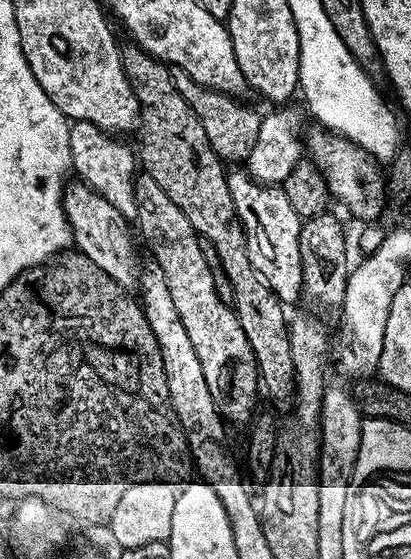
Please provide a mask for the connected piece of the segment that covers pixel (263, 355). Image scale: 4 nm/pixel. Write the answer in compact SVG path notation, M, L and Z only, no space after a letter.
M135 44L123 47L120 55L126 80L134 92L134 96L140 105L140 121L138 123L138 135L140 134L140 150L138 146L138 162L143 173L150 177L182 208L186 220L195 228L204 242L214 244L214 252L222 264L222 272L226 272L226 280L230 280L232 289L232 301L230 303L238 316L238 324L242 324L242 332L246 332L246 340L250 340L250 348L254 352L256 368L260 371L260 381L263 393L268 393L276 402L291 403L296 388L294 376L294 360L290 357L290 336L288 335L289 315L284 315L285 303L280 301L278 295L266 284L266 280L254 268L254 264L248 255L248 241L244 235L244 225L240 217L236 215L234 200L230 196L228 176L225 163L214 152L210 144L210 136L206 136L206 128L202 128L202 120L194 112L194 108L174 88L172 70L163 62L152 58Z

